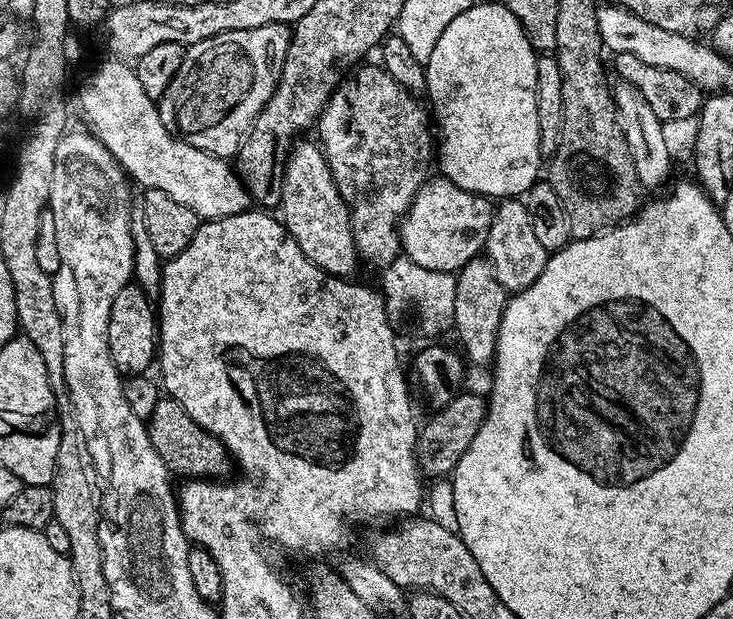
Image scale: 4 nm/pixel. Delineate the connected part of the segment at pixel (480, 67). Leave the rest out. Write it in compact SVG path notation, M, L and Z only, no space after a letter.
M503 2L473 3L442 30L442 38L434 42L424 73L428 87L426 100L438 129L438 168L440 164L443 179L489 198L520 198L536 183L542 172L536 105L537 55L518 18L510 14Z

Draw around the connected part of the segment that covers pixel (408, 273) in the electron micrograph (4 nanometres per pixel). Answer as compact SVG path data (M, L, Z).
M401 254L394 262L384 267L382 276L384 276L384 288L382 287L384 309L388 321L394 326L400 326L407 312L416 312L416 328L428 342L435 341L444 331L452 328L456 293L456 277L453 273L426 270L426 266L418 266L418 262Z

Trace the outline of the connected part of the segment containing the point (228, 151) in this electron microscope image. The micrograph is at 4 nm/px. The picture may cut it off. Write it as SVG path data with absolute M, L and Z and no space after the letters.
M267 24L266 26L254 26L250 30L230 30L226 34L214 34L214 38L206 38L197 44L187 45L176 80L170 82L170 86L166 88L166 94L162 94L162 98L158 101L160 117L166 126L166 130L170 130L173 134L179 136L190 146L198 146L198 150L203 152L209 152L221 158L235 157L239 153L240 145L244 143L244 137L251 130L253 122L258 118L260 111L270 102L270 98L276 90L276 83L280 80L280 75L282 74L282 62L286 62L286 50L291 41L292 28L289 25Z

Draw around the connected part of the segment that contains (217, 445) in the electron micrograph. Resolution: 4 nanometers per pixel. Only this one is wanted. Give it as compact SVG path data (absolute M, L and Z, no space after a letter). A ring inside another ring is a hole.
M161 395L158 406L154 406L154 412L148 416L146 423L150 442L173 477L220 482L233 475L234 461L228 453L228 447L214 434L198 426L198 422L194 422L194 418L182 410L173 396Z

